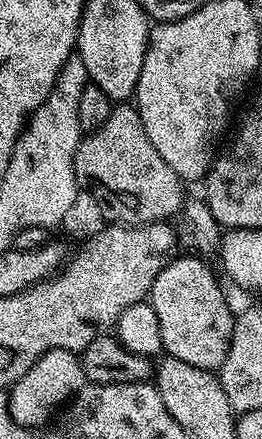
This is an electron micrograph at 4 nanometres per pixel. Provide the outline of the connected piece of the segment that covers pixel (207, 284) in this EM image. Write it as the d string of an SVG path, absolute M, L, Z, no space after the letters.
M177 255L161 270L158 278L154 278L150 303L154 306L154 314L158 314L158 326L162 329L164 352L174 358L182 358L182 362L190 362L190 366L216 370L219 369L220 363L224 361L228 353L234 312L233 309L228 309L228 300L224 297L215 274L203 264L205 261L199 255L191 255Z

